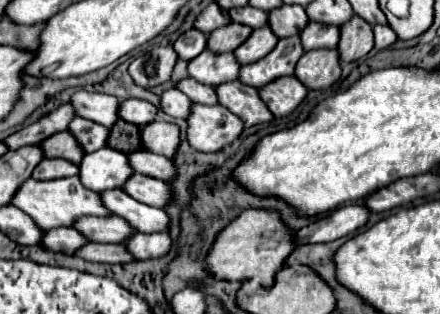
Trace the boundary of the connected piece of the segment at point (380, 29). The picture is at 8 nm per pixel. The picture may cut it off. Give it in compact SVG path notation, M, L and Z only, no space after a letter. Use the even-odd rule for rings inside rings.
M374 25L374 39L376 39L376 49L386 49L396 41L396 35L388 25Z

